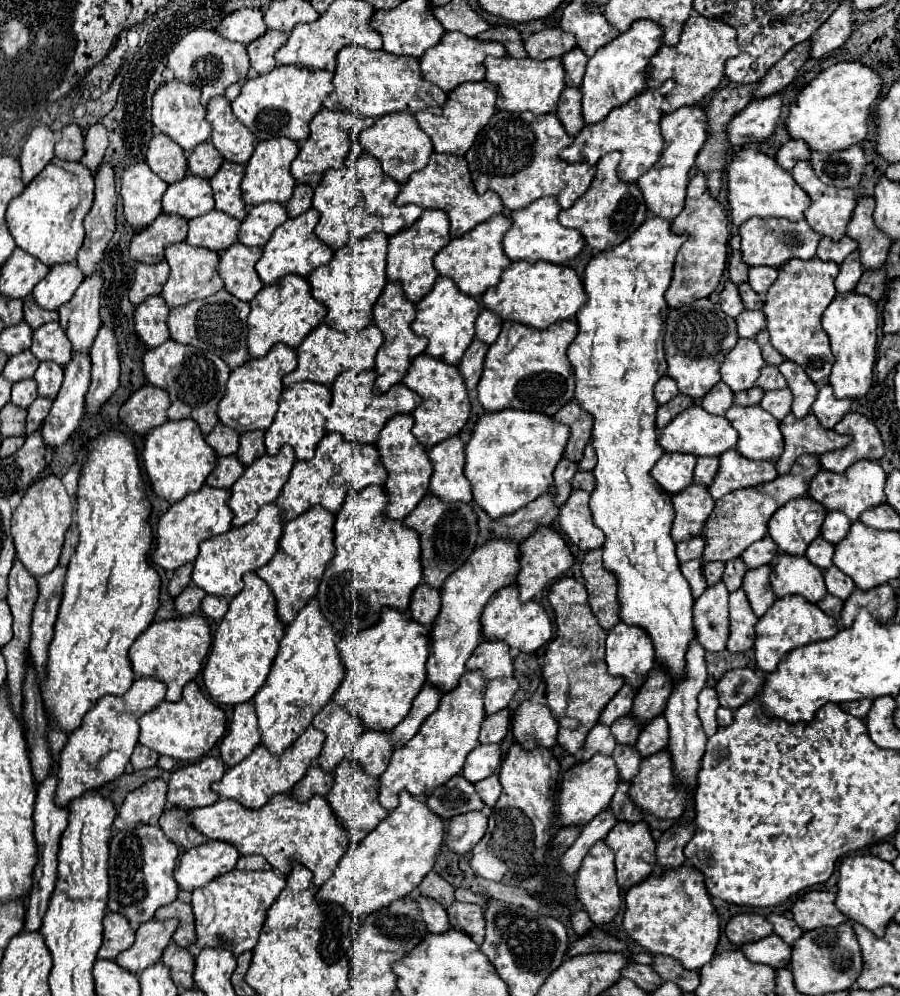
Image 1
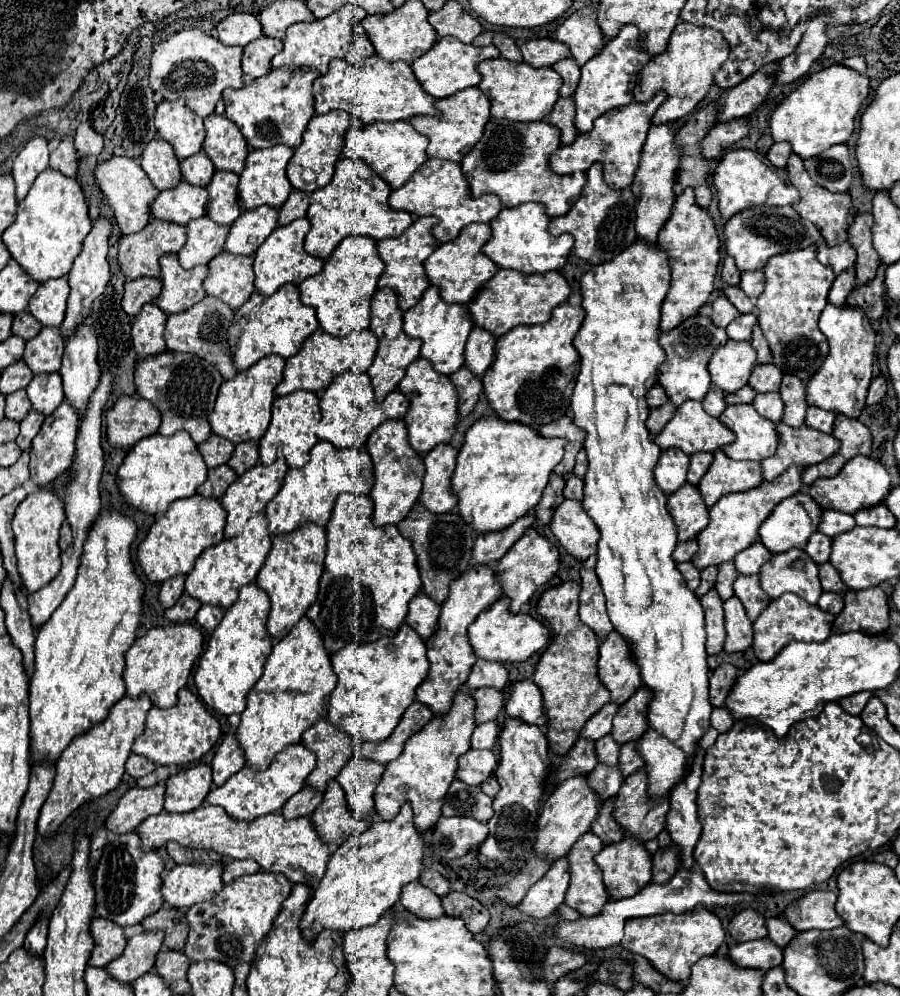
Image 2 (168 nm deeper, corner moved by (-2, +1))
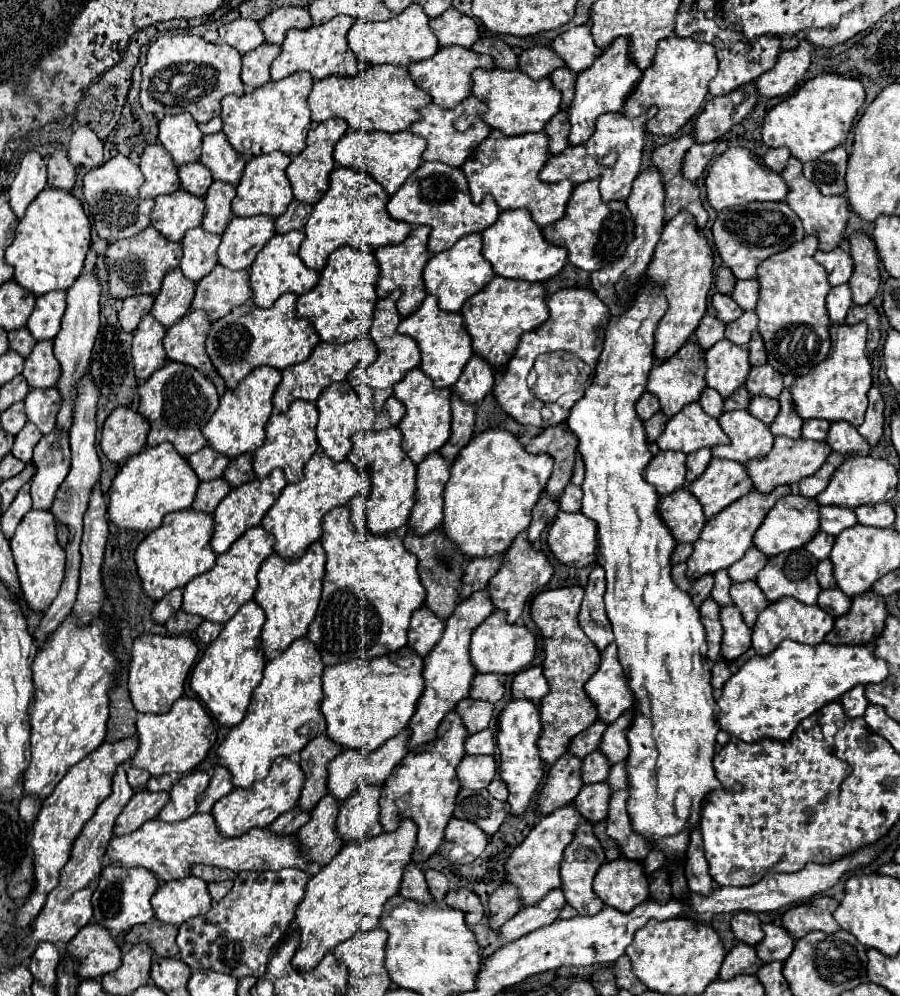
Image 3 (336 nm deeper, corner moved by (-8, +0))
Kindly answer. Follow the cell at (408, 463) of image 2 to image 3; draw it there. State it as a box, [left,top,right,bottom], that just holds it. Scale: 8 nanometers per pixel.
[347,427,416,535]

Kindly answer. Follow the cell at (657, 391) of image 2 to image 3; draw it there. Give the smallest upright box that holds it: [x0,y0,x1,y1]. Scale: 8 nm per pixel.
[636,393,660,421]

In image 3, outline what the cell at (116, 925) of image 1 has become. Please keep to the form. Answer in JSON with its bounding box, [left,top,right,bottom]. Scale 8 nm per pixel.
[66,923,122,979]

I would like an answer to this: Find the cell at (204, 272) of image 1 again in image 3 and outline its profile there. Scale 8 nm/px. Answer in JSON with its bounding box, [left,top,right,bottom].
[150,269,194,329]

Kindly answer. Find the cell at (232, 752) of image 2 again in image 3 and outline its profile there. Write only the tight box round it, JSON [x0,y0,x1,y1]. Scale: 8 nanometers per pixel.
[196,767,232,813]

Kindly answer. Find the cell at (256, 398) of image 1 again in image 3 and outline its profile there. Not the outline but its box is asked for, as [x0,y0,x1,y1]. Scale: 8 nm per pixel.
[202,367,282,459]

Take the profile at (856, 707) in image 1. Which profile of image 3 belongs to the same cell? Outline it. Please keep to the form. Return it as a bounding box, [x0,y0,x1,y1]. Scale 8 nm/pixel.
[840,685,868,719]

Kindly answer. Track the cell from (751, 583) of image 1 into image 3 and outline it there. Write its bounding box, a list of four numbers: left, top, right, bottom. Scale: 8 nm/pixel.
[730,581,768,627]

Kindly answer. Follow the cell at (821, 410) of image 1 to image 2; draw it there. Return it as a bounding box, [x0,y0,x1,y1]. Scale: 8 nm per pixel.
[806,406,836,434]

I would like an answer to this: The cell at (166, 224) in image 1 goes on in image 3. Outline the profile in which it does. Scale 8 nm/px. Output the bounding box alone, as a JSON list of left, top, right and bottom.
[104,227,182,299]

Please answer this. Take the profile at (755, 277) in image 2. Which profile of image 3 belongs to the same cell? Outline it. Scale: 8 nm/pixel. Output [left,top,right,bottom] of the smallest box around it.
[730,279,758,311]

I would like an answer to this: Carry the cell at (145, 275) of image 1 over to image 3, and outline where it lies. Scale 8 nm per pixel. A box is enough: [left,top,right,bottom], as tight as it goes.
[118,295,154,331]

